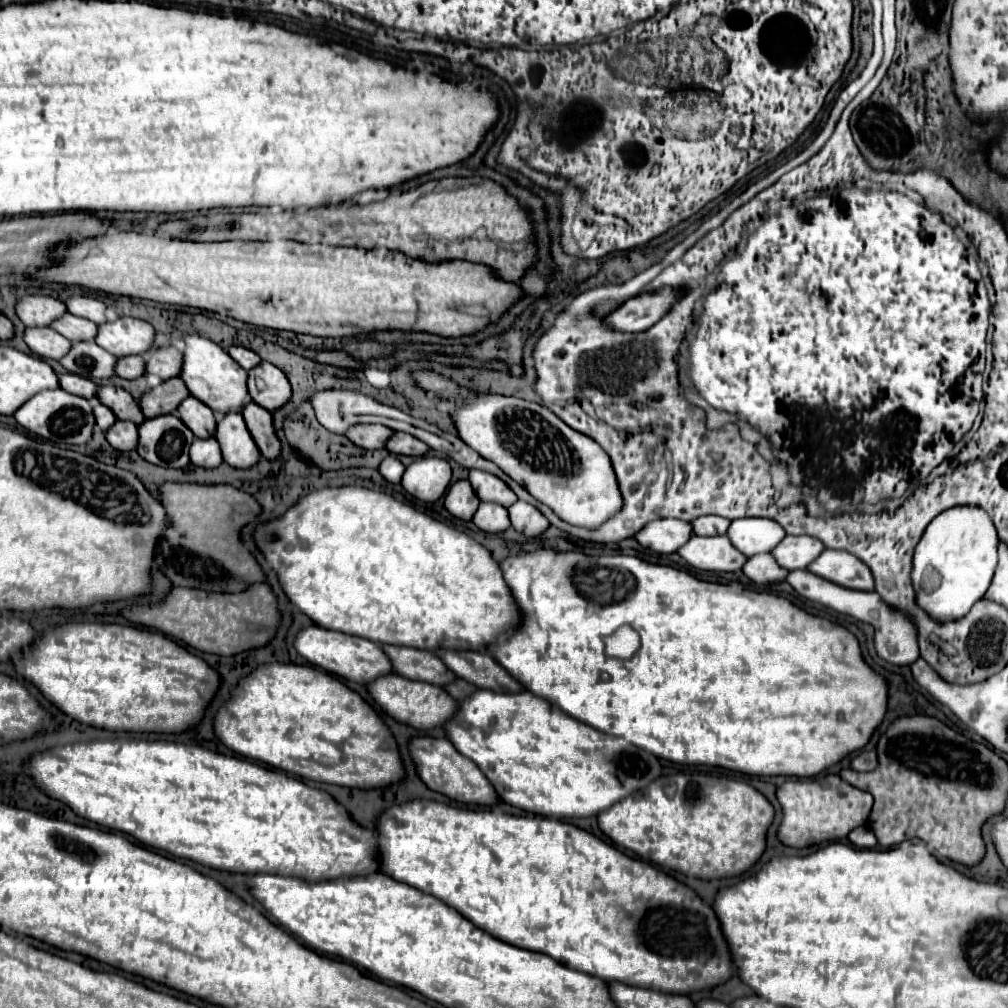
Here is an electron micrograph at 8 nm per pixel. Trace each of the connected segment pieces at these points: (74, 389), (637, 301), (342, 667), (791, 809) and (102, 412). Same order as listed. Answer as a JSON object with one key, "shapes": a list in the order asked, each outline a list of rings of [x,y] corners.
{"shapes":[[[[74,373],[60,375],[60,387],[66,389],[68,393],[74,393],[74,395],[80,395],[86,399],[94,399],[94,395],[96,395],[96,385],[90,379],[84,379]]],[[[660,289],[652,295],[640,295],[626,301],[610,317],[606,317],[606,327],[620,333],[638,333],[650,329],[658,319],[668,313],[678,293],[674,289]]],[[[310,625],[310,627],[302,629],[294,639],[294,647],[308,663],[318,665],[324,671],[330,671],[330,673],[344,677],[348,681],[354,681],[354,683],[374,681],[376,677],[392,671],[390,661],[382,653],[380,645],[376,645],[368,639],[362,639],[362,637],[346,635],[346,633],[340,633],[340,631],[330,631],[330,629],[318,627],[318,625]]],[[[838,775],[784,781],[776,789],[776,799],[782,807],[778,839],[788,847],[806,847],[814,843],[844,839],[854,827],[866,823],[868,813],[872,809],[872,795],[852,787]]],[[[94,403],[94,417],[96,417],[96,423],[98,423],[98,427],[102,431],[106,431],[116,421],[114,413],[106,405],[102,405],[102,403]]]]}

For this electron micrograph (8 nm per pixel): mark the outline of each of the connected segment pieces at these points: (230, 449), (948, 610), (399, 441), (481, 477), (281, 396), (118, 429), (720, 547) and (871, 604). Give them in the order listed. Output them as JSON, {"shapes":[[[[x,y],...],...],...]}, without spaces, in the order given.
{"shapes":[[[[226,413],[218,421],[214,437],[220,443],[224,461],[232,467],[246,469],[246,467],[252,467],[260,459],[260,451],[256,443],[252,441],[240,413]]],[[[952,507],[930,521],[912,559],[916,603],[940,623],[962,619],[986,595],[996,569],[998,535],[992,519],[980,507]]],[[[392,433],[386,441],[386,449],[394,455],[414,455],[414,457],[428,453],[428,445],[408,433]]],[[[472,469],[470,475],[468,475],[468,481],[472,483],[472,489],[478,493],[480,501],[498,503],[498,505],[504,505],[504,507],[510,507],[514,501],[518,501],[514,491],[502,479],[494,477],[492,473]]],[[[260,361],[258,369],[250,369],[248,373],[248,393],[254,403],[274,411],[290,399],[292,389],[286,375],[276,365]]],[[[116,421],[108,431],[106,431],[106,439],[114,449],[120,451],[130,451],[136,449],[138,443],[138,429],[132,421]]],[[[692,535],[678,555],[692,567],[702,571],[738,571],[746,557],[732,547],[726,537],[698,537]]],[[[790,571],[786,581],[794,587],[794,591],[810,601],[816,601],[828,609],[834,609],[842,615],[850,615],[858,621],[870,623],[874,627],[874,649],[880,659],[892,663],[892,665],[912,665],[918,655],[918,643],[916,643],[916,627],[908,621],[906,615],[894,613],[892,607],[886,607],[882,599],[874,591],[850,591],[842,589],[838,585],[830,585],[830,581],[822,581],[820,577],[810,575],[808,571]]]]}

